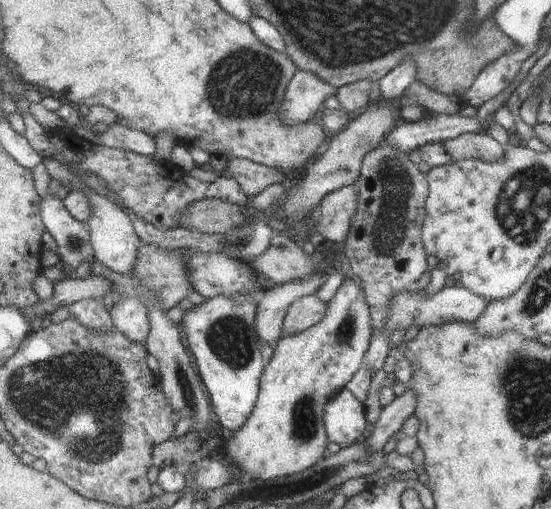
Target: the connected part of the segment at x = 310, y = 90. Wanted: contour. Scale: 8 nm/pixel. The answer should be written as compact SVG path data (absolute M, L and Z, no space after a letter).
M300 70L290 82L281 113L289 123L307 123L325 109L327 101L338 90L319 75Z

